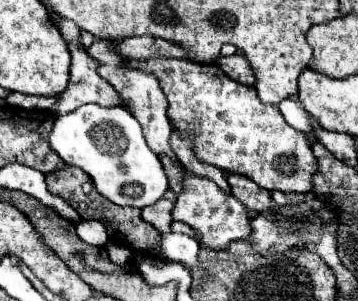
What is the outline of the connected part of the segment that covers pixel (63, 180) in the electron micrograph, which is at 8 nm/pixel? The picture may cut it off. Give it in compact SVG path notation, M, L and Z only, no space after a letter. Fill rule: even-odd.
M65 165L61 171L45 175L45 181L47 181L49 193L59 195L63 201L67 201L71 207L75 207L75 211L81 215L81 219L97 219L97 221L101 221L105 225L105 229L107 229L113 243L129 245L131 249L139 249L139 251L145 251L145 247L149 249L149 245L157 245L159 233L151 223L143 221L141 209L117 207L115 203L109 203L103 195L97 195L97 189L91 185L93 183L91 177L85 171L81 171L81 169L73 167L73 165Z

